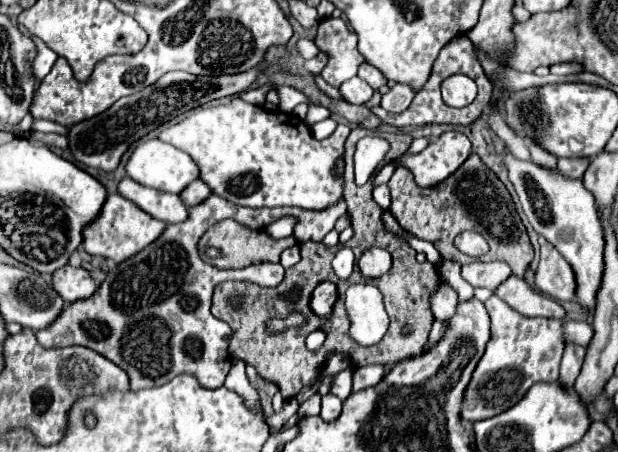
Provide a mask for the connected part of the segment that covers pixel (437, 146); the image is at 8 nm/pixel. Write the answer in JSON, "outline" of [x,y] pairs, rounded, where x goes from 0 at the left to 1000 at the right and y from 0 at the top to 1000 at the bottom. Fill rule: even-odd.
{"outline":[[[744,290],[715,294],[706,312],[699,312],[686,334],[641,352],[644,365],[667,378],[673,405],[680,414],[702,414],[718,400],[757,352],[761,312]]]}

